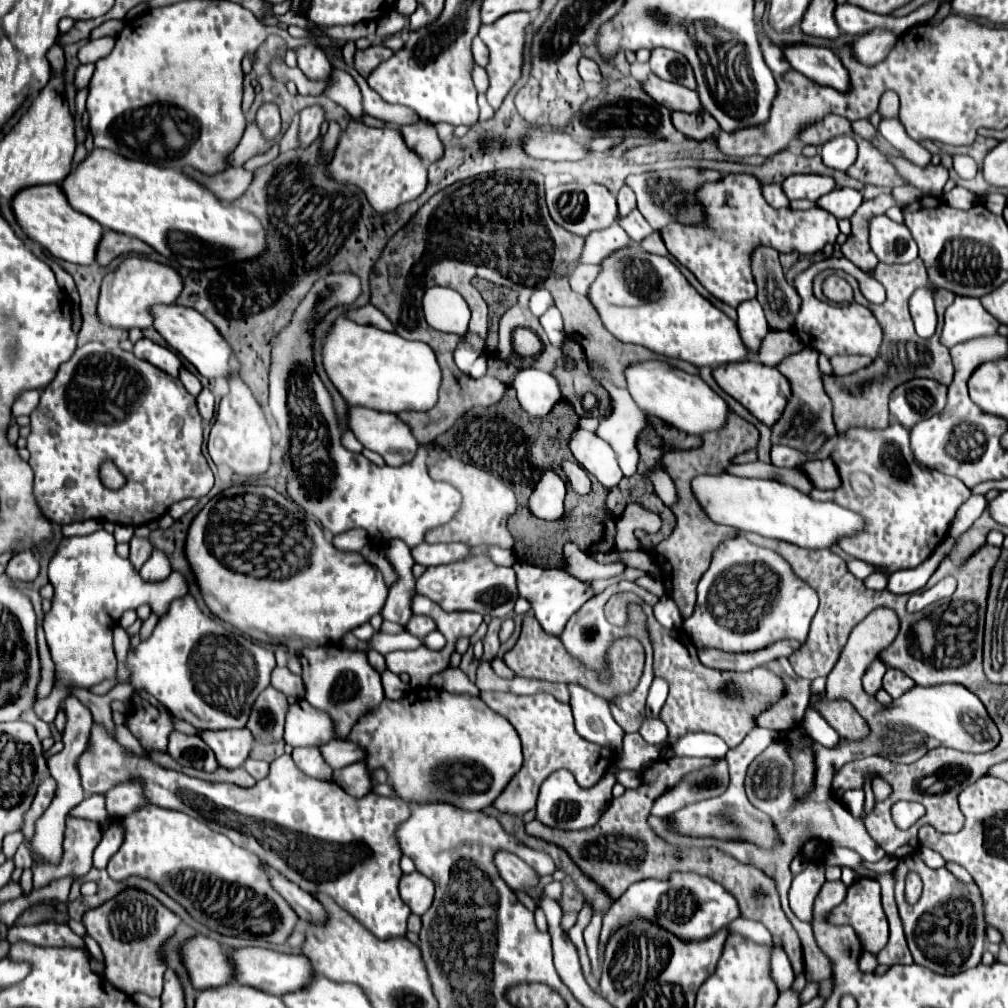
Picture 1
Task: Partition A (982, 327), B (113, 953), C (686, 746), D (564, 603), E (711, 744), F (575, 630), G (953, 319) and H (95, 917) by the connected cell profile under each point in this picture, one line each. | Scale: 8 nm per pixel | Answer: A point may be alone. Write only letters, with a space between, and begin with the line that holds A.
A G
B H
C E
D
F

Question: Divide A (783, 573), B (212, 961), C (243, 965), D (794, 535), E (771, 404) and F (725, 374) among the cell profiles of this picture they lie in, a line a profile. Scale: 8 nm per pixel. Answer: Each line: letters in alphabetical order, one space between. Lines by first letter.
A
B
C
D
E F

